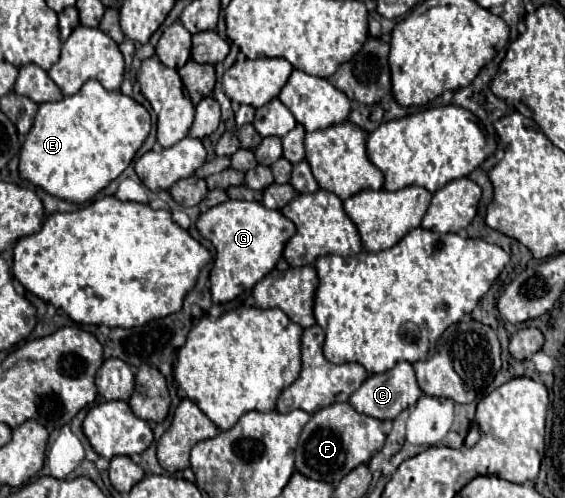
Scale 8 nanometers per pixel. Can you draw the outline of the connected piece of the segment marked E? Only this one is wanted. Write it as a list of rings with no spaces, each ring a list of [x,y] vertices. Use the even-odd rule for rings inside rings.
[[[88,79],[76,95],[64,97],[56,103],[40,105],[34,125],[20,149],[20,177],[40,185],[46,193],[58,199],[66,199],[70,203],[86,203],[130,165],[132,157],[146,141],[150,127],[150,113],[138,101],[120,91],[106,91],[100,81]]]

